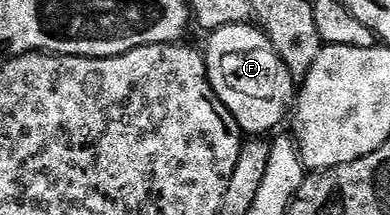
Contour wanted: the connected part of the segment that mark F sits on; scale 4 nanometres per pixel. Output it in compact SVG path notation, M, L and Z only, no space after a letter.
M253 23L224 25L212 30L208 37L209 42L203 45L203 56L215 95L223 107L231 111L242 134L253 139L272 134L272 129L290 116L295 101L295 78L279 59L271 39Z

